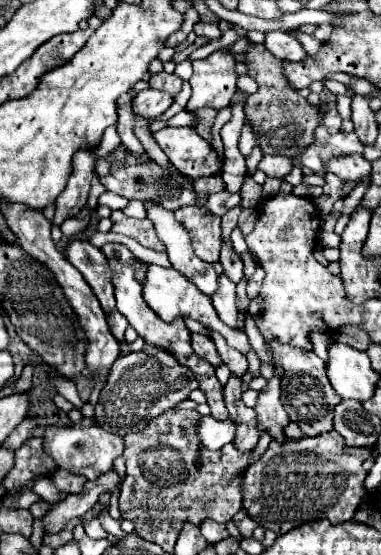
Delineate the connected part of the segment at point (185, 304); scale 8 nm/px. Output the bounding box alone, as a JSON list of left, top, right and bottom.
[144,265,250,355]

